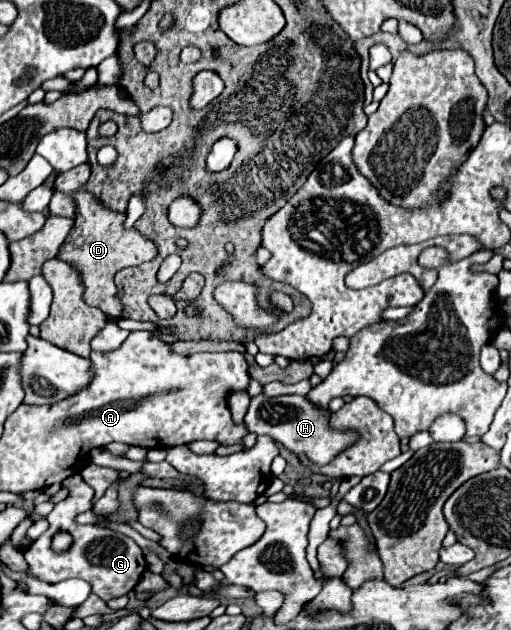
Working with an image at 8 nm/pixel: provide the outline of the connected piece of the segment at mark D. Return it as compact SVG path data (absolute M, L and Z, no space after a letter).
M79 164L77 168L69 170L69 172L61 172L57 174L55 180L55 188L67 194L73 194L77 198L77 212L75 212L75 224L67 236L67 240L63 242L63 246L59 248L59 258L67 260L75 270L79 270L81 274L81 282L85 286L85 302L89 306L101 306L101 310L105 310L105 314L109 318L121 318L121 302L117 300L117 290L113 284L113 276L127 266L137 266L141 262L147 262L151 258L155 258L157 250L155 244L145 240L141 234L137 234L135 228L123 230L123 220L125 214L117 214L113 210L103 208L99 202L95 202L91 198L91 194L79 190L81 184L87 182L91 174L89 164Z

